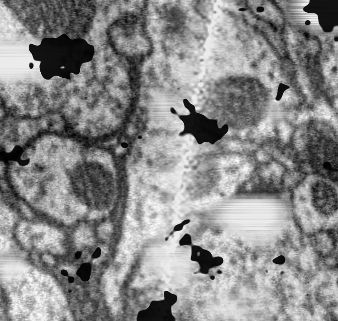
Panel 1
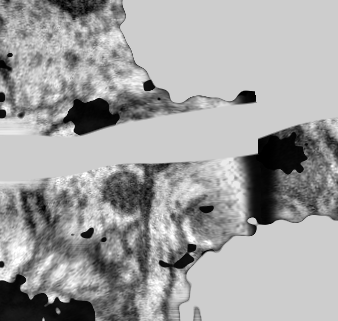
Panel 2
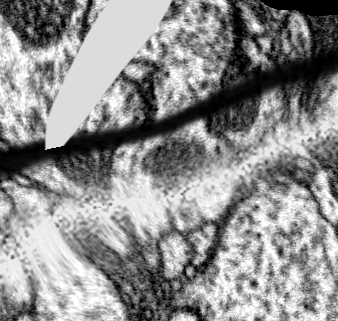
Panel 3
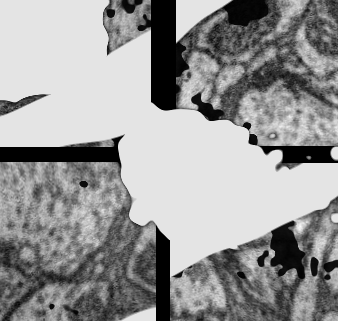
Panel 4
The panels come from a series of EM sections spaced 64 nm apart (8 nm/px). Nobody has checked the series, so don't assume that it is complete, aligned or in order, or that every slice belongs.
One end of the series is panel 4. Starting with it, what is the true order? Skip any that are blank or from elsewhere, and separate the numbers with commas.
4, 2, 1, 3

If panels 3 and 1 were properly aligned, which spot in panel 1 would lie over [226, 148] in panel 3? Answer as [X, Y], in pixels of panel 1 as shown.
[231, 137]

